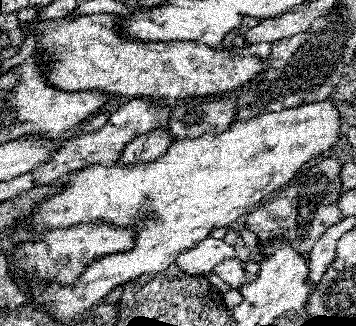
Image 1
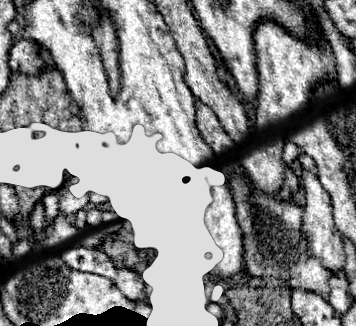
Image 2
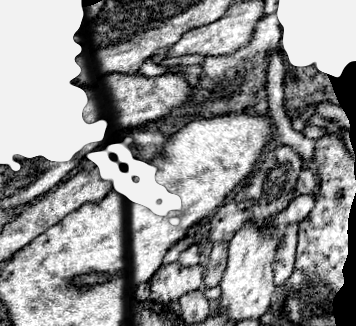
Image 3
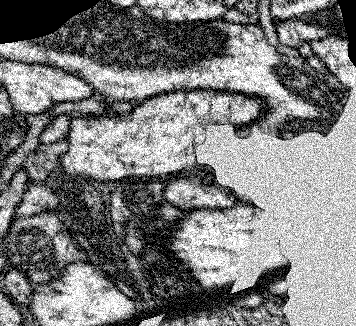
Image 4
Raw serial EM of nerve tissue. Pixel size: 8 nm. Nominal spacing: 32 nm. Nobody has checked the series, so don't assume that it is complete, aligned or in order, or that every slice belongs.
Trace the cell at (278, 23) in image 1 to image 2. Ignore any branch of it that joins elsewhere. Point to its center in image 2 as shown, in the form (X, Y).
(317, 224)

